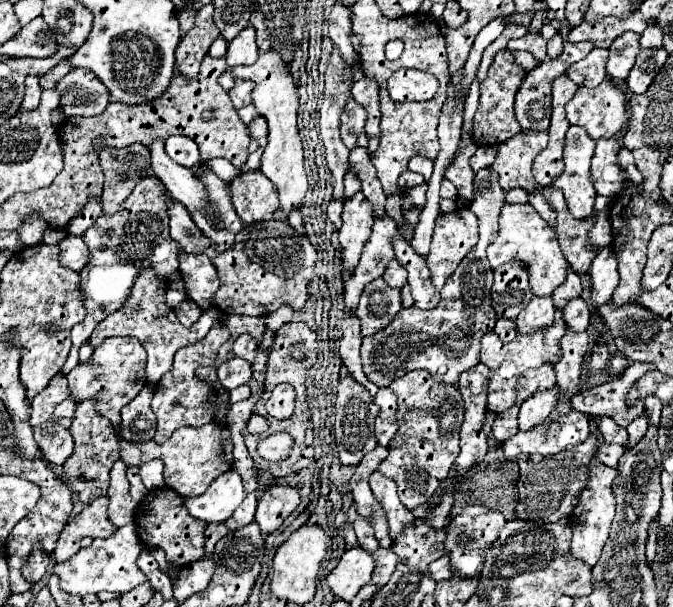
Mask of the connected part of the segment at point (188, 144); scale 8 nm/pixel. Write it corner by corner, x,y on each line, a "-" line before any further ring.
170,137
166,139
166,153
182,167
196,167
200,165
200,151
198,145
188,137

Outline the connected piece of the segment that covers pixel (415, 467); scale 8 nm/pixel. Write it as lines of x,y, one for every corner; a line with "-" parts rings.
410,371
404,377
394,379
390,389
398,397
398,431
388,445
388,457
378,465
378,471
396,481
400,501
404,507
414,509
432,499
454,465
460,451
458,431
464,417
464,403
458,387
438,383
428,371

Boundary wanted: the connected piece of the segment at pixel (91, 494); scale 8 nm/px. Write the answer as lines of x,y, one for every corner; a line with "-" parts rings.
94,401
78,403
70,433
74,437
74,453
62,465
62,481
80,497
82,503
88,505
96,497
106,495
108,473
110,473
114,461
120,457
120,445
118,445
118,437
116,437
112,425
94,409

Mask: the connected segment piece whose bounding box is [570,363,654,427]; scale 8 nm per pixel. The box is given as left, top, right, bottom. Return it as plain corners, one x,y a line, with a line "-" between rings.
632,363
626,373
610,383
602,383
598,387
590,387
582,393
576,393
570,399
570,405
586,415
606,415
612,417
618,425
628,427
634,417
644,411
644,399
636,399
634,405
628,405
626,395
630,387
646,373
654,371
652,363

